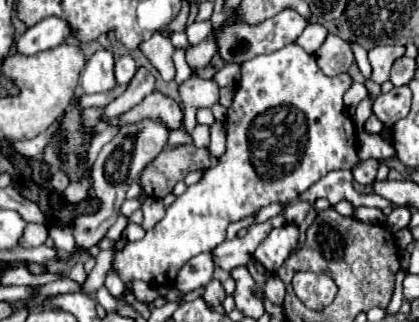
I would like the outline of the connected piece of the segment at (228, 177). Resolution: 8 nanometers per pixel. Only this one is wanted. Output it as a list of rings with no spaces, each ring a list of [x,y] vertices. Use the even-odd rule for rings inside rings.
[[[289,43],[283,49],[259,55],[241,65],[241,79],[235,89],[233,103],[227,111],[227,151],[217,161],[215,167],[205,171],[205,177],[187,187],[183,195],[167,207],[165,217],[145,233],[141,241],[127,243],[117,251],[113,259],[113,269],[125,283],[125,293],[131,291],[135,279],[143,279],[153,287],[171,287],[179,269],[195,255],[209,253],[213,247],[225,241],[225,229],[229,223],[241,221],[269,203],[291,203],[323,175],[335,169],[353,169],[359,163],[355,155],[357,135],[355,125],[349,115],[345,115],[343,95],[351,87],[353,79],[349,73],[327,77],[313,55],[305,53],[297,43]]]

